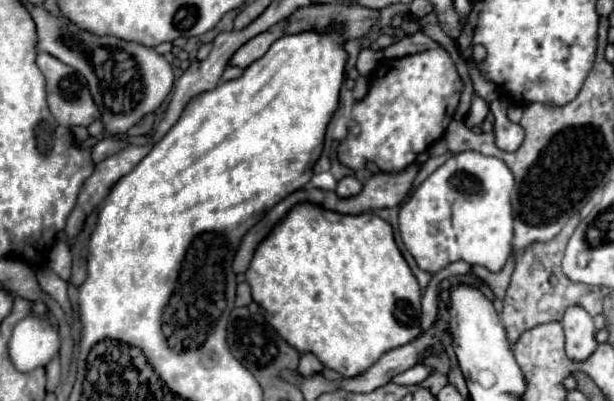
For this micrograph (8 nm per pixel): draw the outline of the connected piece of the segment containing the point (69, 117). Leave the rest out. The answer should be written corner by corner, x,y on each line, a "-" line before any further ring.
39,52
37,66
47,80
47,104
49,104
53,118
57,120
57,124
61,124
61,126
89,126
93,120
99,118
99,108
95,106
95,102
89,94
87,80
75,68
59,62
55,56
51,56
47,52

